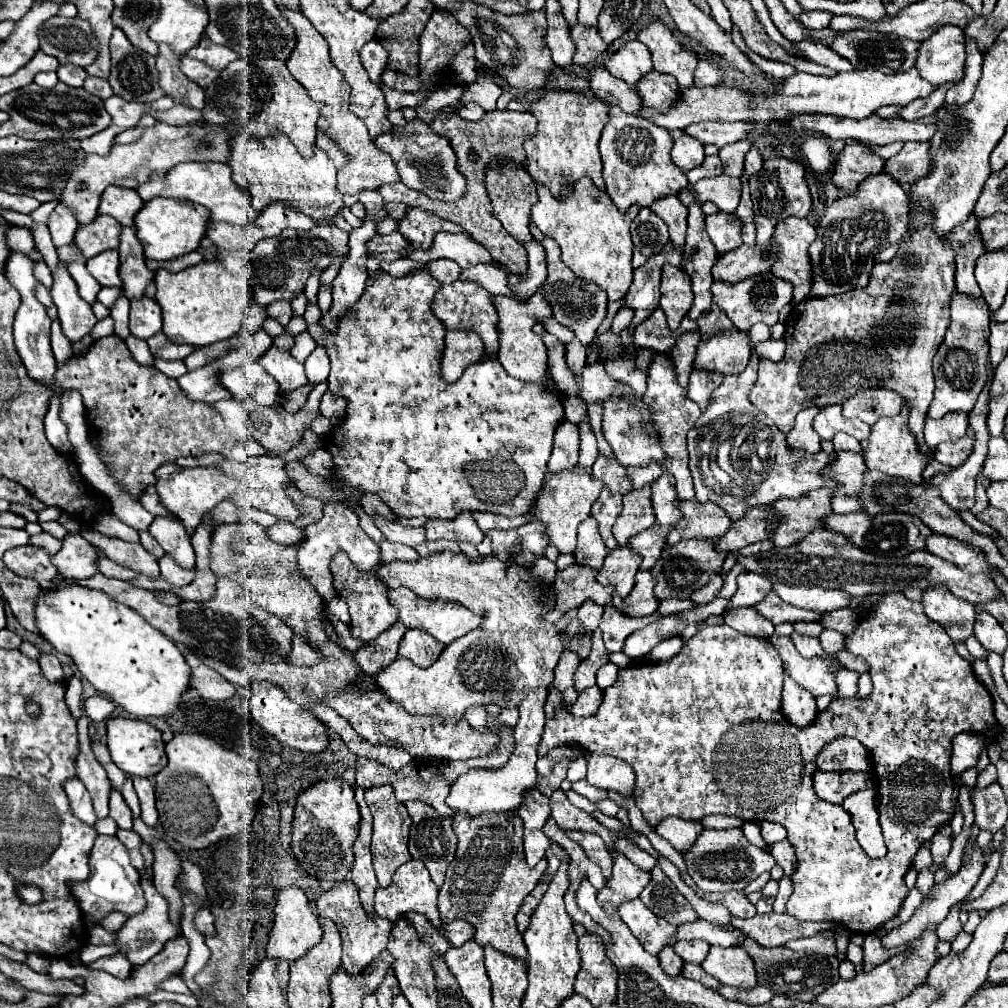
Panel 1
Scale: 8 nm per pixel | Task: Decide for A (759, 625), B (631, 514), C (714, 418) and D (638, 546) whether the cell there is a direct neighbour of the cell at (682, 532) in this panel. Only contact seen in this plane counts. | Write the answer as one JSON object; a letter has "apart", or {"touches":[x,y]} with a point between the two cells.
{"A":"apart","B":"apart","C":{"touches":[717,505]},"D":{"touches":[665,536]}}

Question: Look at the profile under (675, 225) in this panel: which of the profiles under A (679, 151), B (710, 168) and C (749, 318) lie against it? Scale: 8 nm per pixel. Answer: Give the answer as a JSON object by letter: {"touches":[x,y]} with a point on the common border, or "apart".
{"A":"apart","B":"apart","C":"apart"}

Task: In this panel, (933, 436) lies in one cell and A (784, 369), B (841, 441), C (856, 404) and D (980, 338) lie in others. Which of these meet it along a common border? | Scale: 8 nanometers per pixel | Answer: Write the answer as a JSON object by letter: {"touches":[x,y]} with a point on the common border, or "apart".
{"A":{"touches":[924,437]},"B":"apart","C":"apart","D":{"touches":[947,412]}}

